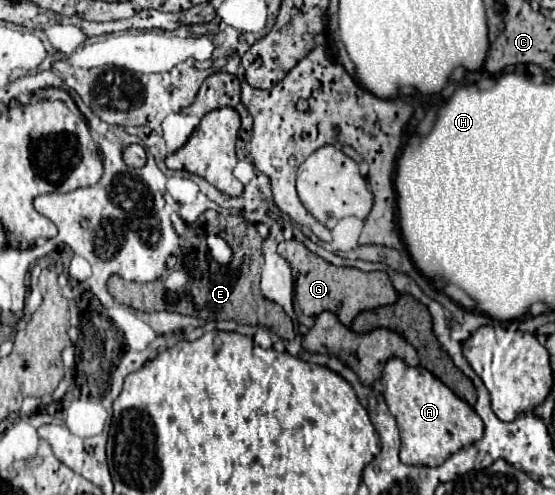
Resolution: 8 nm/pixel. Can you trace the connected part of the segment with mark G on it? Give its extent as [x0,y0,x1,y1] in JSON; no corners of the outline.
[278,239,398,327]

